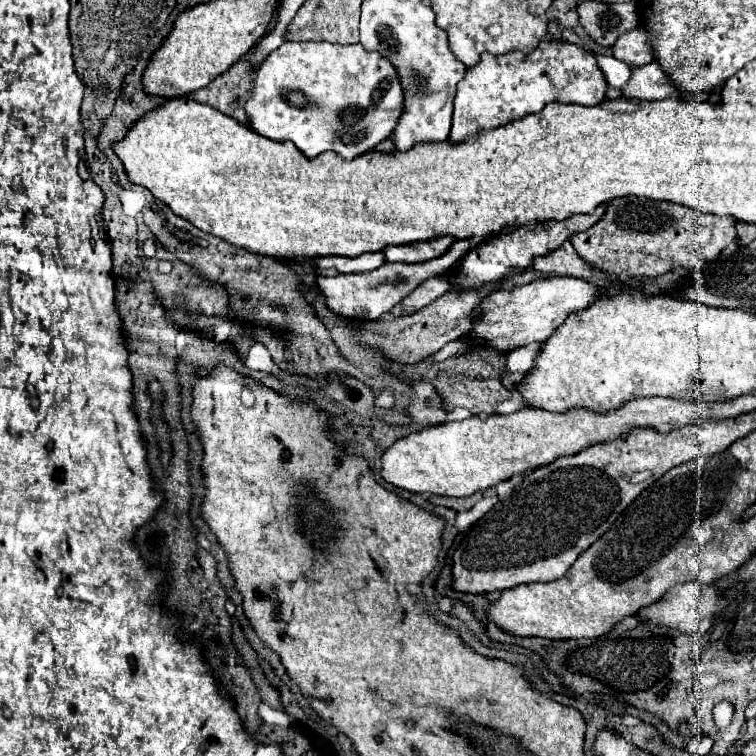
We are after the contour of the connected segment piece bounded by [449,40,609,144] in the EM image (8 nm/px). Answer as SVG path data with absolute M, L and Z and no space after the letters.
M541 42L531 54L519 50L491 56L483 54L479 64L469 68L465 78L457 84L453 126L449 134L451 144L475 138L483 130L495 130L521 116L539 114L545 104L581 104L597 106L607 100L607 80L595 60L595 54L569 42Z

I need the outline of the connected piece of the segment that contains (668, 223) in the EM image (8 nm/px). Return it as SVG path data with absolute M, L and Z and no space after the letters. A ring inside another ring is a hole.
M625 196L609 202L605 216L593 228L573 234L571 244L597 272L629 280L631 276L659 276L675 264L695 268L715 258L735 240L735 224L737 220L727 214L701 214L681 204Z

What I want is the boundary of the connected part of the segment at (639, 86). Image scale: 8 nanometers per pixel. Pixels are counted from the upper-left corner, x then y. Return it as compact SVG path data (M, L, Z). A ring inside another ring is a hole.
M653 60L643 68L633 68L631 82L621 92L633 100L665 100L675 94L675 86L667 80L667 72L659 68L659 62Z

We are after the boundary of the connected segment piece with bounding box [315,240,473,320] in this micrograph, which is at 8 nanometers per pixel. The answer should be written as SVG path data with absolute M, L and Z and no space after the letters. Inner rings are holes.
M455 240L455 244L439 258L419 262L419 264L403 264L403 262L387 262L377 270L371 272L361 272L361 274L339 274L335 278L327 276L317 276L315 284L317 288L325 294L327 306L343 316L343 318L353 318L353 320L377 320L383 314L391 312L395 304L399 304L409 292L413 292L423 280L435 278L439 274L447 274L473 246L473 240Z

